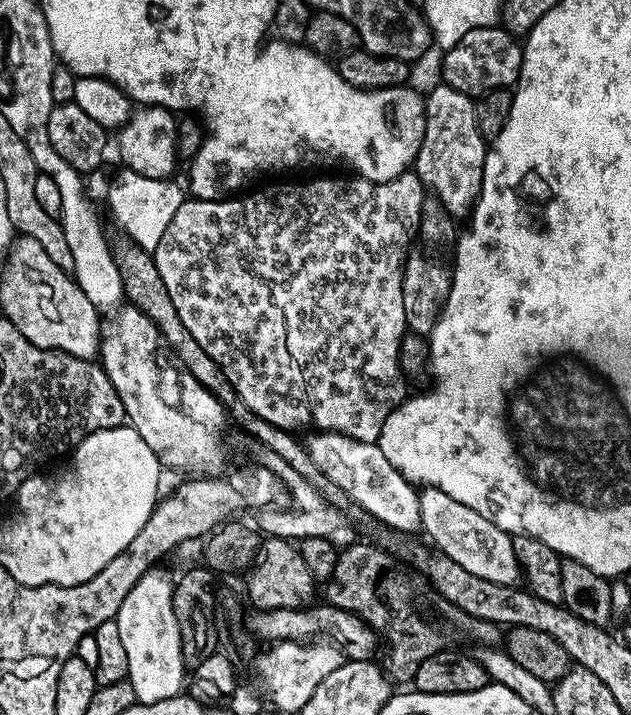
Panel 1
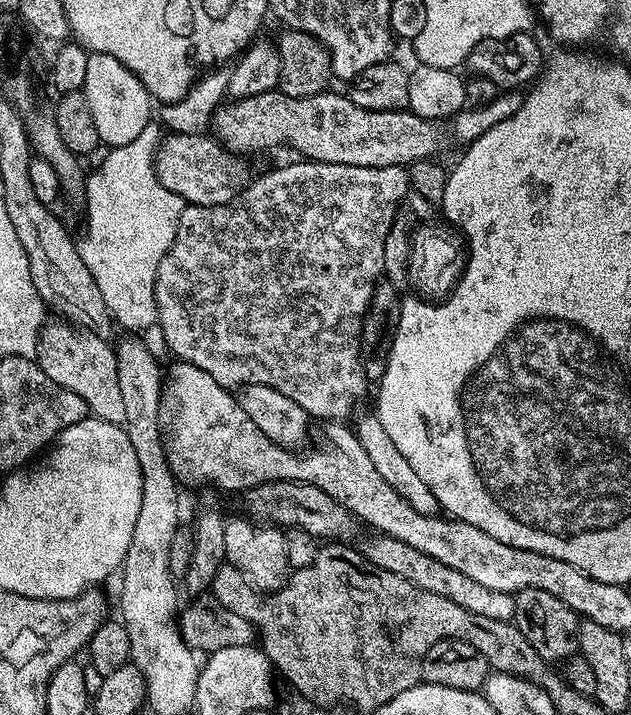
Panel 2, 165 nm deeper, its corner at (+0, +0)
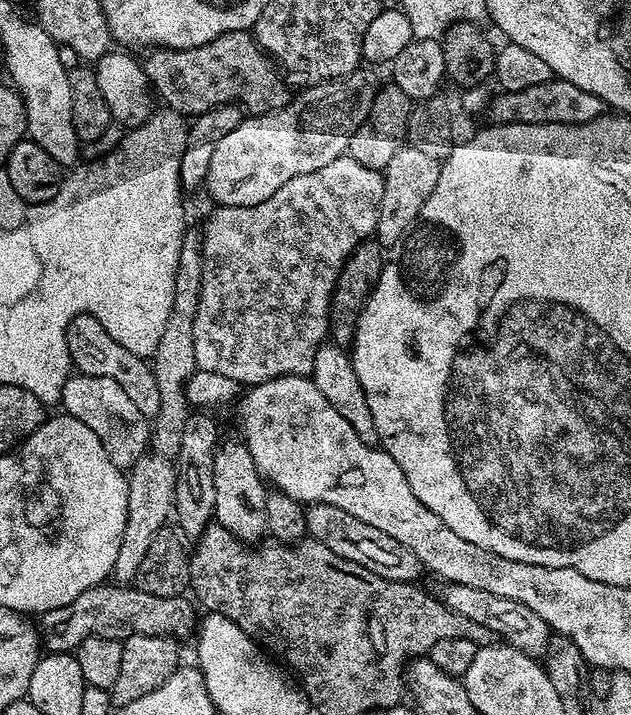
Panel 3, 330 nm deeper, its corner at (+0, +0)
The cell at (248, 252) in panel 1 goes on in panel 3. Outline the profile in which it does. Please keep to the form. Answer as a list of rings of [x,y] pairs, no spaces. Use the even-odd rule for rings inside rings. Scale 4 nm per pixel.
[[[342,155],[330,166],[322,166],[322,170],[314,170],[310,174],[298,174],[298,178],[290,178],[286,186],[274,190],[266,202],[258,202],[258,206],[238,206],[237,208],[217,207],[216,213],[202,227],[202,298],[198,302],[198,312],[194,318],[194,358],[199,370],[214,370],[214,374],[226,374],[226,378],[234,378],[242,386],[261,384],[273,380],[275,376],[308,376],[312,371],[312,359],[320,345],[329,339],[328,311],[332,301],[332,291],[340,277],[344,263],[350,254],[360,245],[362,240],[375,237],[378,226],[378,214],[382,208],[383,175],[370,166],[362,166],[350,155]]]

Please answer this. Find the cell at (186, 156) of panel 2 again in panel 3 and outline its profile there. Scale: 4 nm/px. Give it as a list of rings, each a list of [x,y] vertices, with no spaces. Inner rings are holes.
[[[361,66],[356,71],[340,76],[336,80],[321,80],[313,83],[305,92],[297,91],[292,101],[284,108],[268,112],[264,116],[249,115],[230,134],[218,142],[210,160],[209,172],[204,184],[208,192],[217,201],[217,205],[226,208],[238,206],[258,206],[258,202],[266,202],[274,190],[286,186],[290,178],[298,178],[298,174],[310,174],[314,170],[322,170],[322,166],[330,166],[338,157],[348,151],[350,138],[354,138],[357,128],[361,128],[370,114],[370,106],[374,106],[374,98],[378,91],[376,76]]]

